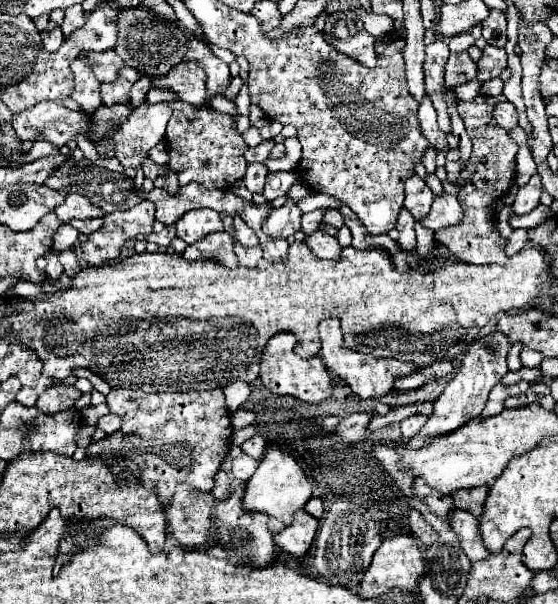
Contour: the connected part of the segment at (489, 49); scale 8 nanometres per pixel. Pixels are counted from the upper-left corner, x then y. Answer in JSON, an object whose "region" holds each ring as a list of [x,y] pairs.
{"region":[[[487,45],[483,49],[483,57],[477,63],[477,81],[489,81],[493,77],[499,77],[505,67],[507,67],[505,49]]]}

